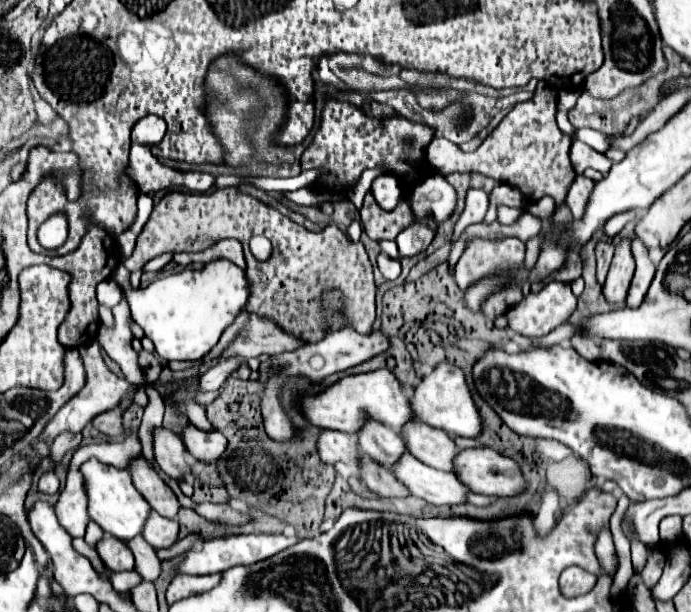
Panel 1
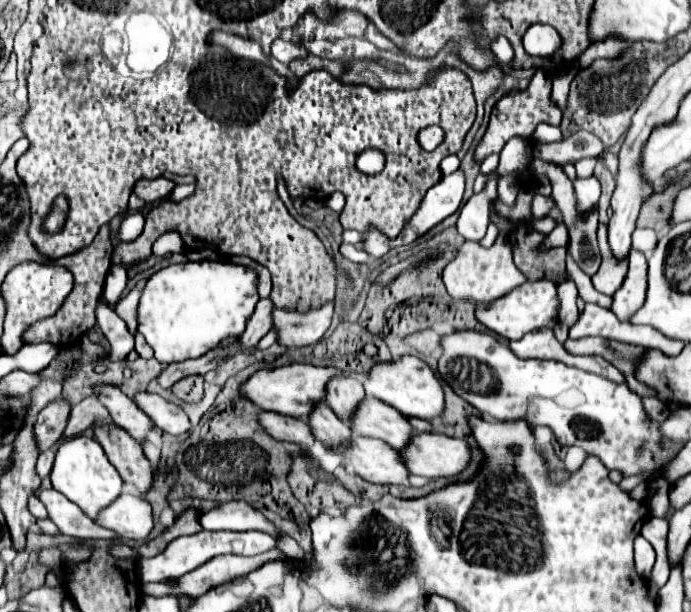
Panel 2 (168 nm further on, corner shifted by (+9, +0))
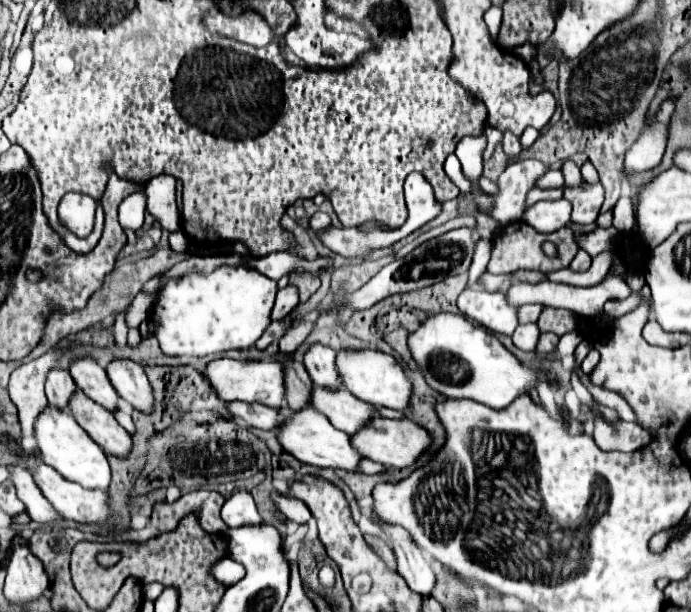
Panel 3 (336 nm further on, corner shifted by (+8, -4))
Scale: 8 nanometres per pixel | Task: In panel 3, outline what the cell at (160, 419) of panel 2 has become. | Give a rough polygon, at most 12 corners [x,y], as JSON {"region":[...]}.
{"region":[[134,360],[106,364],[110,384],[140,412],[152,412],[152,388]]}

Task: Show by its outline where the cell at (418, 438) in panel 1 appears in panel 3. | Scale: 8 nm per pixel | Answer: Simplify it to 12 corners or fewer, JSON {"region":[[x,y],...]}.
{"region":[[314,388],[314,408],[354,434],[376,416],[348,390]]}

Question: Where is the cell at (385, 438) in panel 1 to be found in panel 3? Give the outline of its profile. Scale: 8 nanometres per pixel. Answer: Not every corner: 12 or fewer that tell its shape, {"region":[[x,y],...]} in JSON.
{"region":[[318,342],[304,354],[304,366],[316,386],[342,388],[336,352]]}

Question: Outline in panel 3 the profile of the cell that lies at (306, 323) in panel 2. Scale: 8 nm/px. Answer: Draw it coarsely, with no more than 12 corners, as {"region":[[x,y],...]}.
{"region":[[456,228],[384,266],[352,310],[468,272],[476,228]]}

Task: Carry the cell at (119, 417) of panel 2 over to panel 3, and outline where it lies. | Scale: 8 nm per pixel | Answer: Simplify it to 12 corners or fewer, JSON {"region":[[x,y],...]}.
{"region":[[76,358],[70,374],[78,388],[114,410],[118,394],[94,358]]}

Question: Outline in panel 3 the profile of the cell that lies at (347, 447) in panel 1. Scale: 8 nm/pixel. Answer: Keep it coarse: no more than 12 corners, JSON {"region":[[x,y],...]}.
{"region":[[226,402],[228,414],[248,426],[276,430],[276,408],[248,402]]}

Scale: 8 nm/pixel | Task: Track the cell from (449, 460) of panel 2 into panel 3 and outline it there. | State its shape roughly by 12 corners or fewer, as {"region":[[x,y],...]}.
{"region":[[408,418],[370,420],[350,442],[362,456],[404,468],[430,444]]}

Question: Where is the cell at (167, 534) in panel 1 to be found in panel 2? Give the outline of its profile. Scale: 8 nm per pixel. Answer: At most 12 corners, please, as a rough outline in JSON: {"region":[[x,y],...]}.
{"region":[[125,492],[101,510],[97,524],[125,540],[147,540],[153,510]]}

